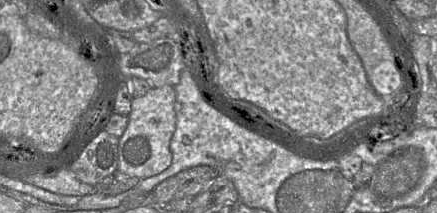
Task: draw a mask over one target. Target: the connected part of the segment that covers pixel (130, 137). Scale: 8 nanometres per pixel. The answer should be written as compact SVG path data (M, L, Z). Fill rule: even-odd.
M174 86L151 88L146 94L134 97L128 115L128 125L119 138L118 170L140 180L158 175L172 163L170 143L176 130L176 91Z

